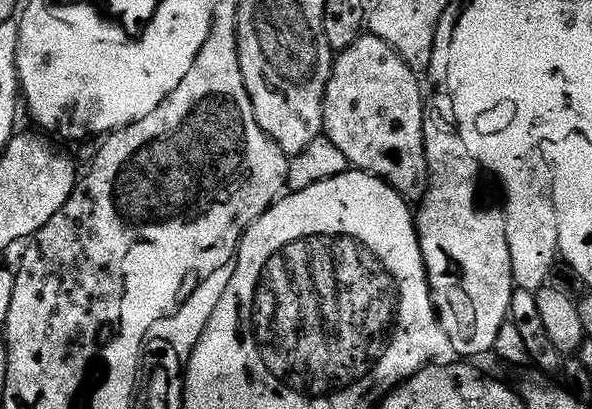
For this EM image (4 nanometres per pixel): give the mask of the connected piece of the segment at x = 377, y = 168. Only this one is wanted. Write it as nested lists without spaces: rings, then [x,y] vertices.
[[[361,36],[356,39],[353,46],[347,46],[346,49],[339,51],[335,55],[332,79],[329,81],[327,92],[324,93],[324,134],[328,141],[332,142],[347,156],[349,163],[355,169],[366,170],[370,174],[375,174],[377,178],[387,180],[400,191],[405,199],[413,200],[412,198],[416,198],[416,200],[420,200],[428,193],[429,186],[428,164],[425,152],[426,140],[424,140],[426,139],[426,132],[420,128],[420,109],[426,106],[426,98],[417,97],[417,91],[422,87],[422,84],[413,82],[412,75],[401,65],[400,58],[396,58],[396,54],[392,54],[392,50],[388,50],[389,46],[390,43],[383,42],[381,38]]]

